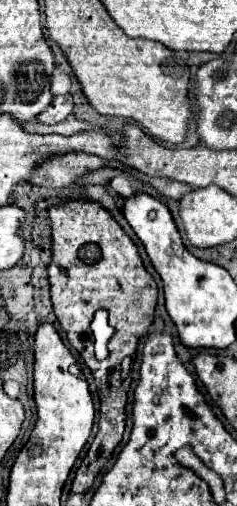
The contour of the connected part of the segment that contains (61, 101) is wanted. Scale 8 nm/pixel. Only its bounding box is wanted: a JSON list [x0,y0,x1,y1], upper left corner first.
[40,94,74,124]

